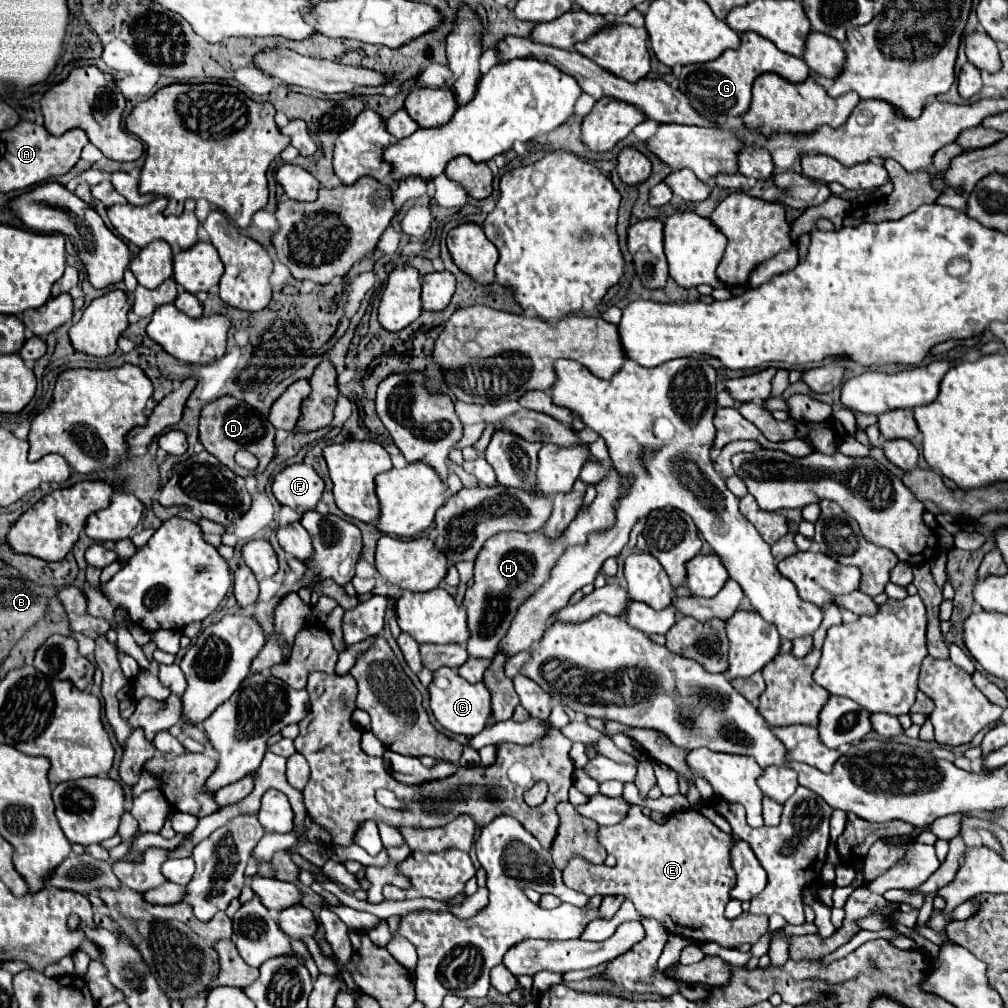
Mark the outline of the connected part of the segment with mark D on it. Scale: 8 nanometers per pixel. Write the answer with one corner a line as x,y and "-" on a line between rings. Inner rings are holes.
224,395
224,397
218,397
216,401
208,403
200,415
200,441
202,441
202,445
206,447
206,451
210,451
214,457
218,457
218,461
222,461
222,465
230,467
240,477
264,473
268,463
274,459
274,433
276,433
276,429
268,421
266,415
258,413
246,401
236,399
232,395
-
238,449
246,449
258,457
260,463
254,471
248,471
248,469
242,469
240,465
236,465
234,453

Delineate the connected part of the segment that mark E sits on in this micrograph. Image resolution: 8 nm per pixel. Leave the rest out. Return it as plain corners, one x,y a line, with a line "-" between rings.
630,805
626,817
612,827
598,829
600,845
616,857
616,865
594,865
580,855
574,855
568,865
564,867
564,883
580,893
586,895
624,895
628,901
634,903
636,911
642,917
652,917
660,921
664,927
674,929
668,933
684,935
696,943
714,941
720,947
736,949
742,943
758,943
768,931
768,917
742,913
736,919
724,917
724,905
730,901
730,891
736,885
736,873
730,865
730,845
732,837
718,829
708,817
704,817
696,809
672,813
666,823
656,823
650,815
642,813
640,805

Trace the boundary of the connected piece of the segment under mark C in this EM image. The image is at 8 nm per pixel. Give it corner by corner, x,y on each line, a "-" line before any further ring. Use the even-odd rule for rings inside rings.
438,669
434,673
434,681
428,687
430,691
430,707
434,717
442,727
446,727
452,733
462,733
466,737
478,735
490,721
492,717
492,701
490,701
490,691
486,685
480,683
468,683
464,677
458,675
454,669

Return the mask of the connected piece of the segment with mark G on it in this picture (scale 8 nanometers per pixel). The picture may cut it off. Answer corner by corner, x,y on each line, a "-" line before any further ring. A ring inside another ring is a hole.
742,33
742,45
740,49
728,49
718,59
710,63
698,63
698,65
684,65
680,73
680,91
686,93
690,105
696,113
706,117
708,121
716,125
726,125
732,117
742,117
748,111
750,105
750,89
758,75
772,71
778,75
784,75
784,79
798,83
804,81
804,77
810,73
810,67
804,59
792,57
784,51
780,51
772,41
760,37
758,33

